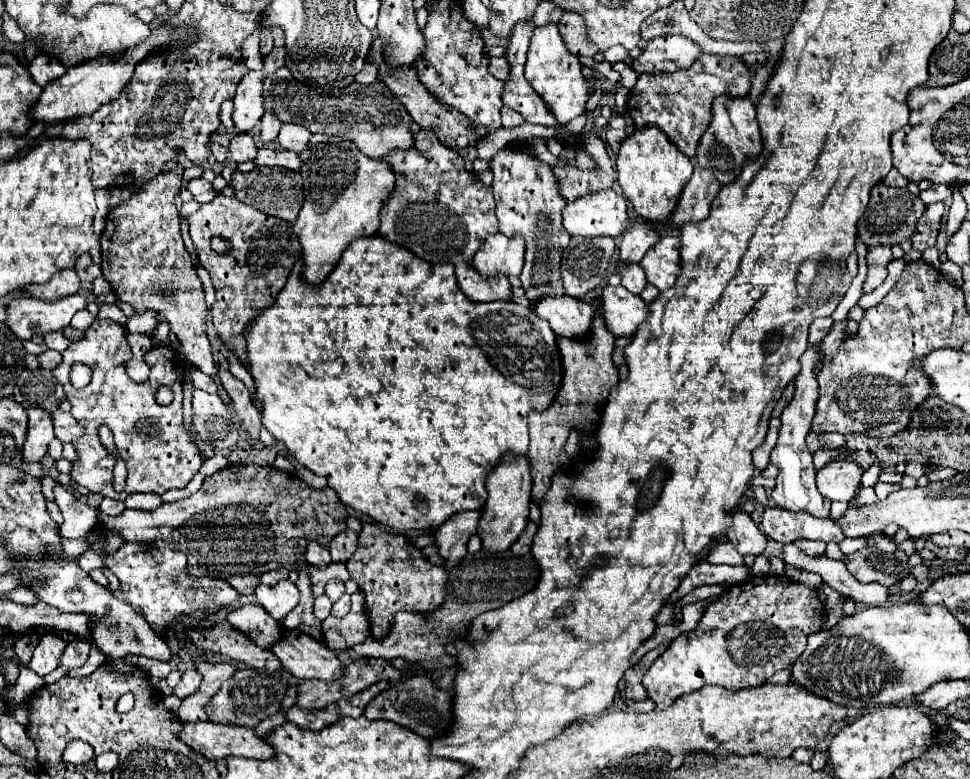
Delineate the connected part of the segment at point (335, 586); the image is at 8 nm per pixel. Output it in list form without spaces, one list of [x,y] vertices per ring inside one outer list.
[[[329,581],[327,587],[325,587],[325,595],[327,595],[331,601],[341,599],[343,593],[345,593],[345,585],[343,585],[341,581]]]

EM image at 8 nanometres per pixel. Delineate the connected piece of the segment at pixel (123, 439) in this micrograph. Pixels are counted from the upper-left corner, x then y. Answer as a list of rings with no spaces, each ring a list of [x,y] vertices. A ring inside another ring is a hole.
[[[95,319],[85,331],[85,337],[71,343],[63,351],[61,365],[53,369],[55,379],[63,385],[67,401],[71,403],[71,415],[83,427],[83,435],[75,443],[79,461],[71,469],[71,479],[93,493],[101,493],[105,497],[119,501],[123,501],[131,493],[161,495],[169,489],[185,489],[187,483],[195,477],[195,473],[203,465],[199,449],[195,447],[193,439],[189,437],[183,425],[183,375],[185,375],[183,359],[179,357],[179,353],[171,351],[169,347],[147,351],[143,361],[151,369],[149,379],[145,385],[135,385],[125,371],[125,363],[131,357],[133,355],[125,339],[125,329],[115,321]],[[73,363],[85,363],[93,369],[93,379],[83,389],[75,389],[69,381],[69,371]],[[159,385],[169,385],[171,389],[175,389],[175,399],[171,405],[163,407],[155,401]],[[103,423],[111,427],[117,451],[129,471],[127,487],[123,493],[113,491],[111,481],[113,481],[115,459],[99,443],[97,427]]]

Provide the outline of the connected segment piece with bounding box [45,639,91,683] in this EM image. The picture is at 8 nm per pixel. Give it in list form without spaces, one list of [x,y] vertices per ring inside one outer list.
[[[75,639],[75,641],[71,641],[71,643],[67,643],[65,653],[63,653],[63,657],[61,657],[61,659],[63,659],[61,665],[59,665],[53,673],[49,673],[49,675],[45,677],[45,683],[55,683],[55,681],[59,681],[69,669],[83,667],[85,661],[87,661],[87,657],[89,657],[89,651],[91,651],[91,643],[85,641],[85,639]]]

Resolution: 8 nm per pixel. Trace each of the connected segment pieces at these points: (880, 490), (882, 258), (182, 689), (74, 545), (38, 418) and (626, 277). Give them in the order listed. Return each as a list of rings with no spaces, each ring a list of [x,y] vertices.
[[[878,482],[873,488],[876,491],[876,494],[878,495],[878,498],[882,501],[885,500],[889,493],[900,490],[901,484],[900,483],[889,484]]]
[[[877,245],[875,249],[869,249],[867,253],[867,279],[863,283],[863,293],[871,293],[875,287],[879,287],[885,277],[887,277],[887,265],[893,259],[891,255],[891,247],[887,245]]]
[[[187,669],[187,671],[183,671],[183,677],[177,683],[177,687],[173,689],[173,693],[177,697],[185,699],[187,695],[193,695],[199,689],[199,683],[201,683],[201,675],[195,669]]]
[[[61,539],[61,541],[63,541],[63,551],[65,551],[67,559],[77,559],[89,547],[87,541],[67,541],[67,539]]]
[[[37,407],[27,409],[27,413],[29,413],[29,433],[23,447],[23,457],[25,461],[37,463],[45,457],[49,443],[55,439],[53,417],[49,411],[43,411]]]
[[[617,263],[617,273],[621,273],[623,279],[623,287],[627,291],[631,291],[633,295],[641,295],[641,291],[645,289],[645,273],[639,265],[625,265],[625,263]]]

